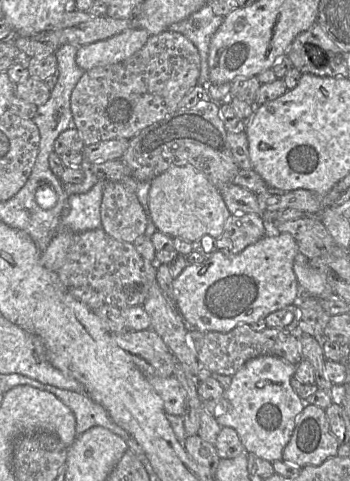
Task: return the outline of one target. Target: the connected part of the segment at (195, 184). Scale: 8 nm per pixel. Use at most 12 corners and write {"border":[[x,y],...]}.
{"border":[[191,165],[151,181],[158,231],[188,242],[219,238],[231,216]]}

